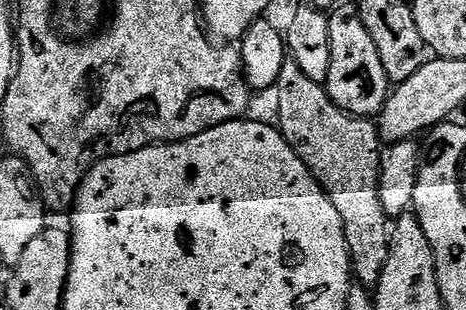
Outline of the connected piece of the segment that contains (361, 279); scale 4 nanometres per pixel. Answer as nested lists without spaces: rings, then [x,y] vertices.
[[[289,56],[273,87],[274,94],[275,110],[279,113],[277,129],[341,215],[354,281],[360,287],[373,288],[381,280],[381,272],[385,272],[385,260],[389,260],[391,247],[391,226],[379,191],[381,139],[378,125],[371,118],[357,118],[342,110],[327,95],[326,85],[309,80]]]

